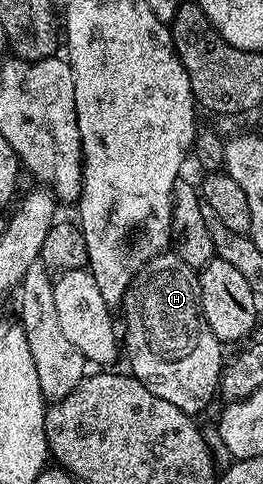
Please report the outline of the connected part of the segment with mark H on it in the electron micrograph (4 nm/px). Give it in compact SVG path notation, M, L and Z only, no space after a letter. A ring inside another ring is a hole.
M159 253L154 256L147 264L142 264L143 272L136 274L134 278L128 282L124 293L121 310L123 310L123 323L127 326L127 343L125 339L125 359L131 362L129 367L130 374L141 381L141 385L145 385L145 389L149 389L149 393L153 393L157 397L162 397L165 401L169 401L172 405L177 405L177 409L181 409L186 415L192 417L198 416L198 411L203 411L211 403L211 398L217 395L219 391L219 380L225 370L225 358L223 359L224 344L220 343L218 337L213 333L213 329L209 329L209 321L205 321L205 313L201 309L201 285L199 284L199 276L196 268L185 265L185 261L181 261L181 257L174 253Z

